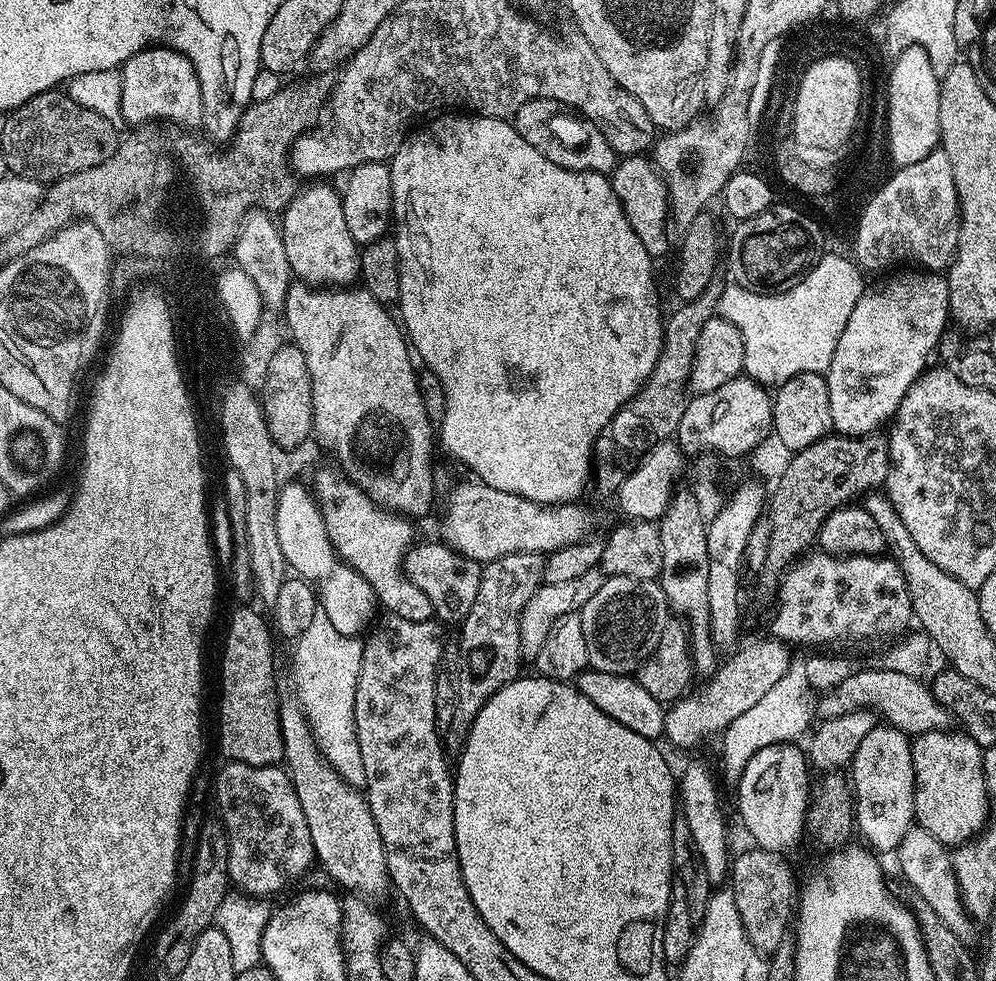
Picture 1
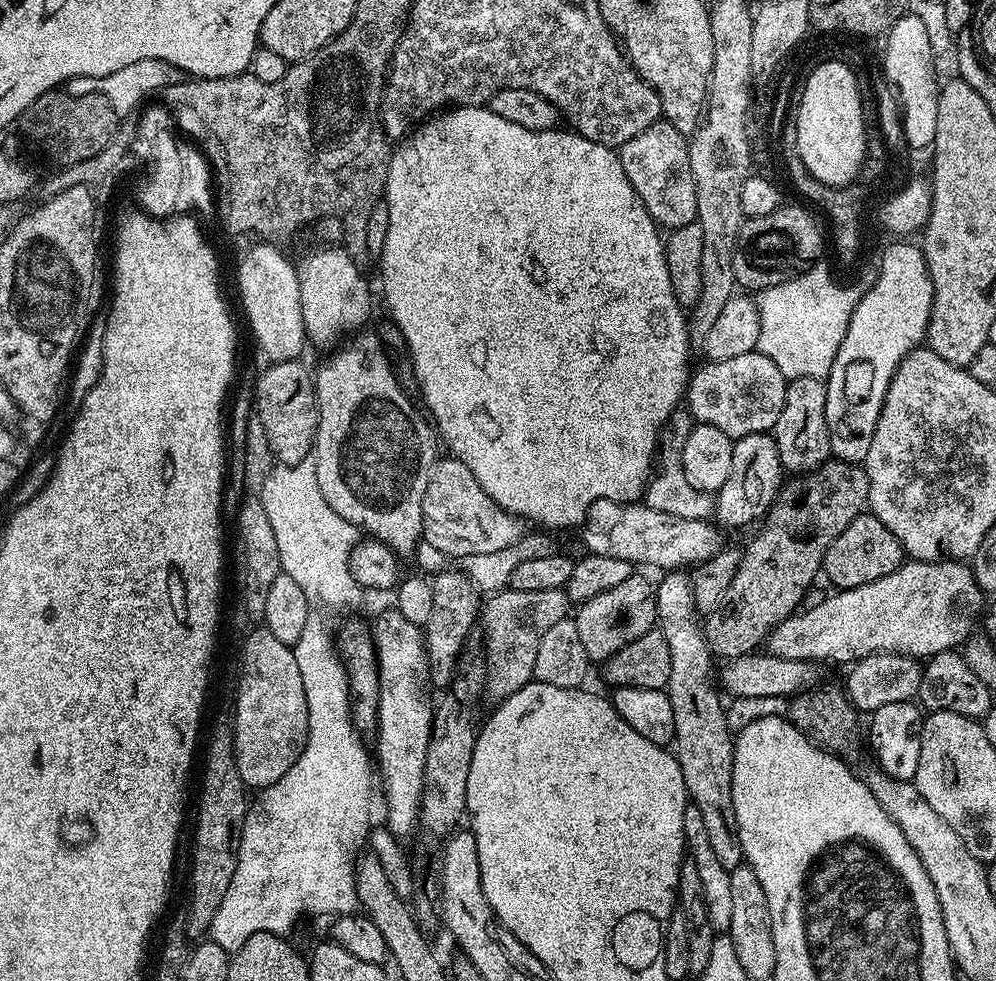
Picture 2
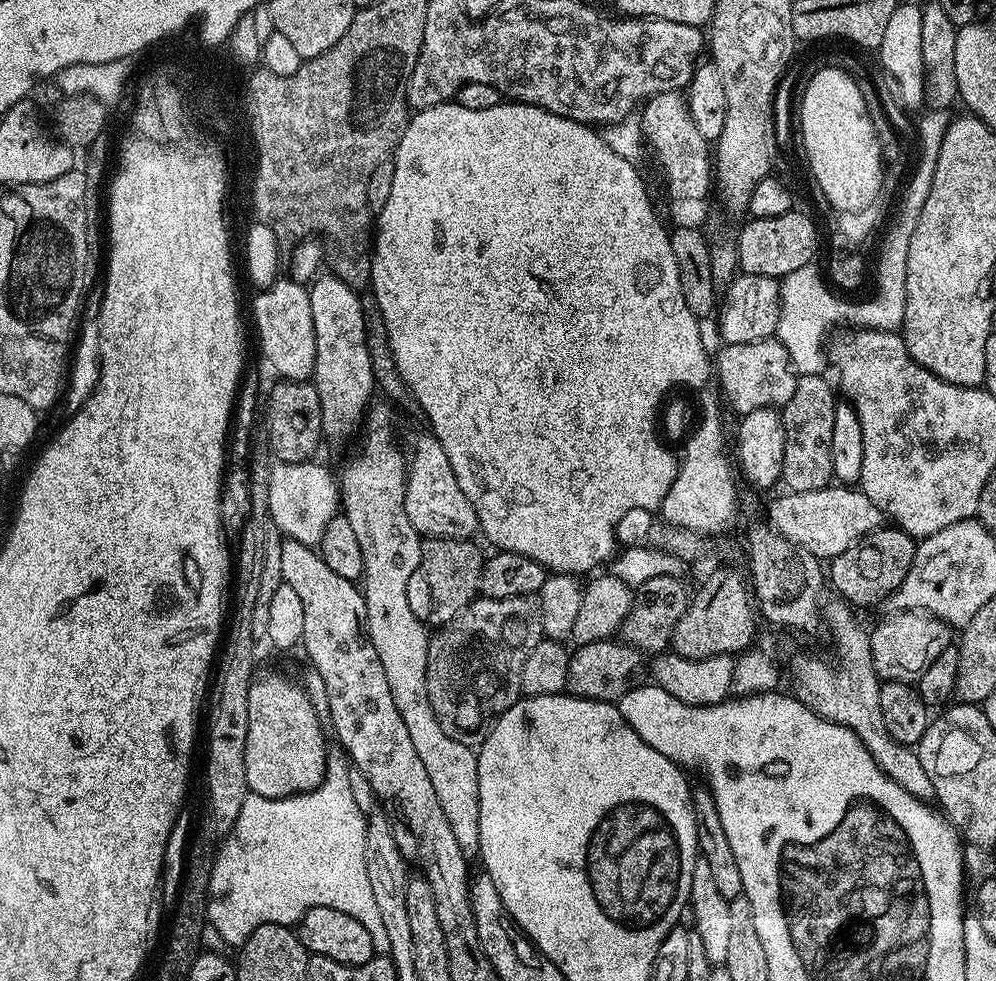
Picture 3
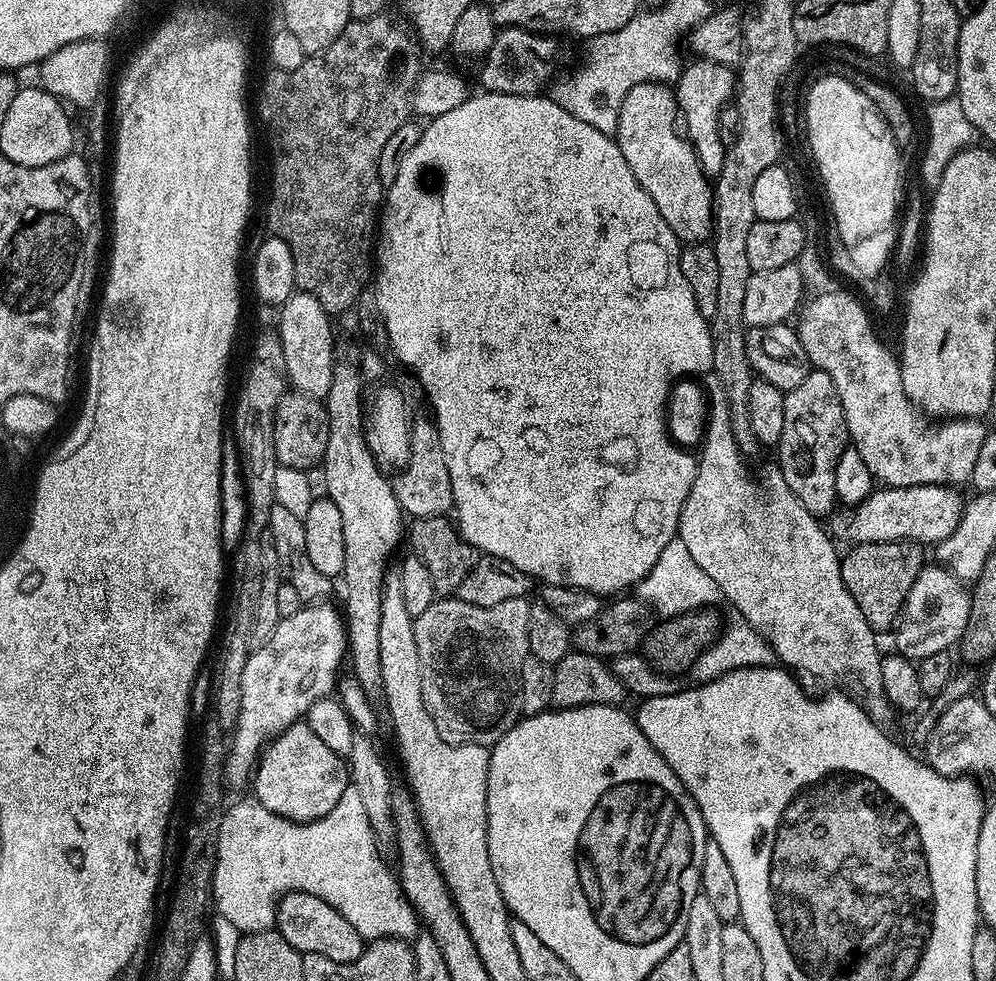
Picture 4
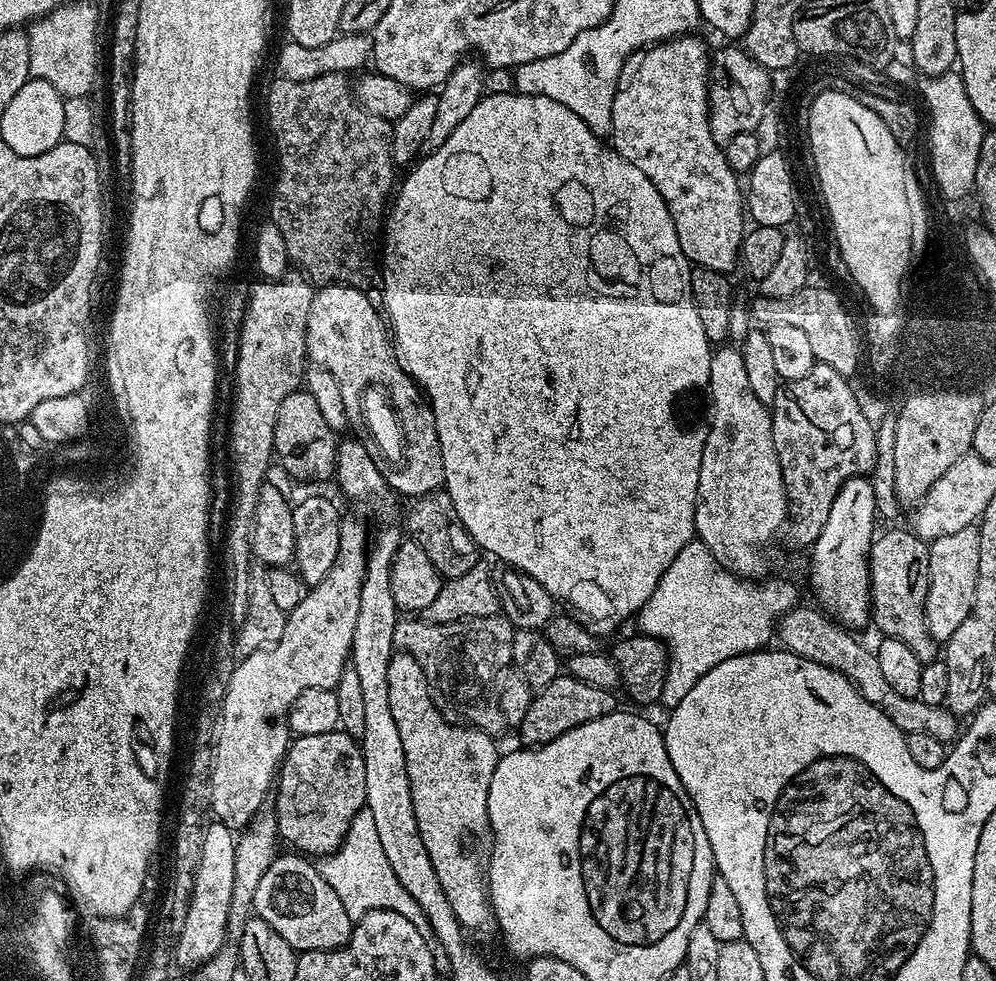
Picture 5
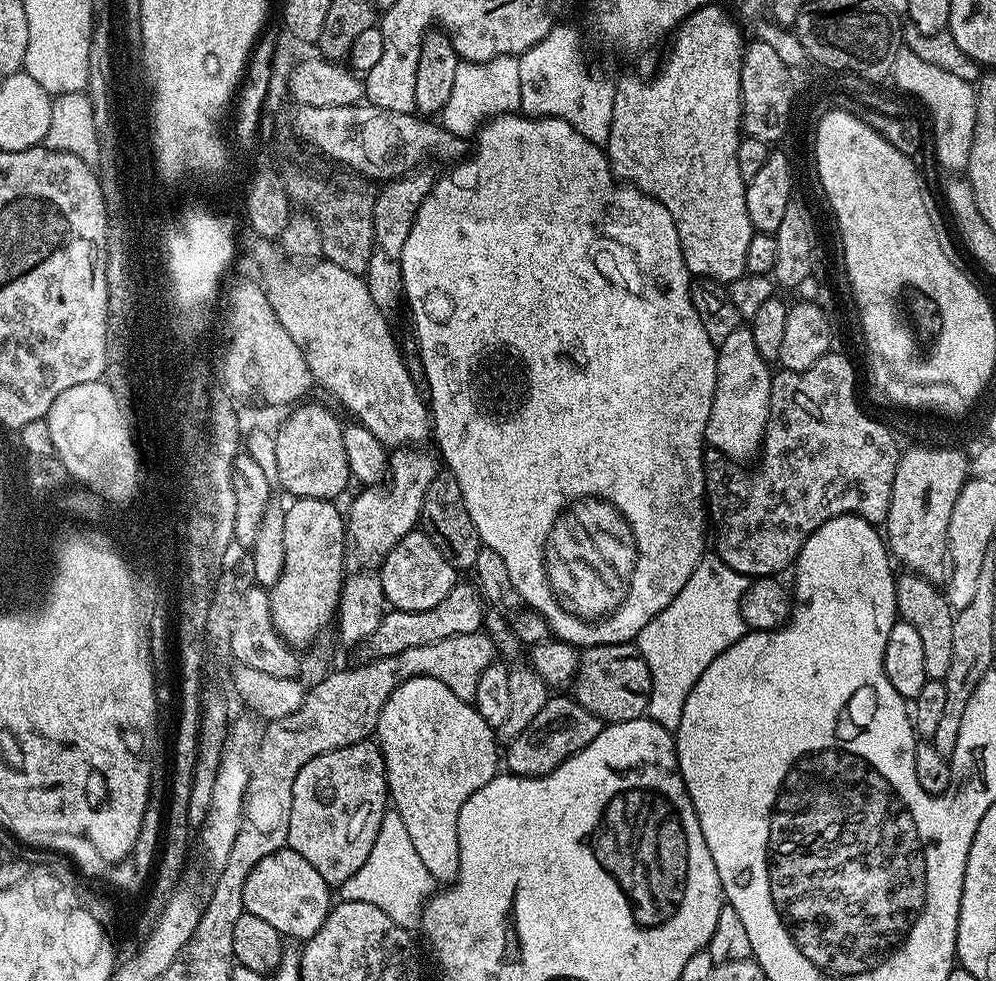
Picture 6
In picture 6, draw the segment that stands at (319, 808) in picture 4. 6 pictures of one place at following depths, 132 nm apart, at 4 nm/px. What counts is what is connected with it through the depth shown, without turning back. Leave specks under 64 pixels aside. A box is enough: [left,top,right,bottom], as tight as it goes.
[287,739,389,886]

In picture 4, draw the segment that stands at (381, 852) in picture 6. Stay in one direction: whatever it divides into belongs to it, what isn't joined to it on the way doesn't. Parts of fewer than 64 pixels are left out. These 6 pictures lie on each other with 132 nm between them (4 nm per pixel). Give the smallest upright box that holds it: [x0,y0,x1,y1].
[210,786,422,942]

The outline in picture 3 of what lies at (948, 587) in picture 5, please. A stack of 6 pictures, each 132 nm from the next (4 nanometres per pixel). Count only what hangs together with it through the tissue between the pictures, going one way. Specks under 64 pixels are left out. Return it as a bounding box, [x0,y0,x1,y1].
[870,610,954,682]

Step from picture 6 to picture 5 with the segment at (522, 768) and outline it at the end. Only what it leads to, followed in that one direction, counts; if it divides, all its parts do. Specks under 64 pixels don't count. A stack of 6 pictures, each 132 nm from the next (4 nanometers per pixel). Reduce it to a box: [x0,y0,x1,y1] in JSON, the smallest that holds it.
[518,675,617,746]

